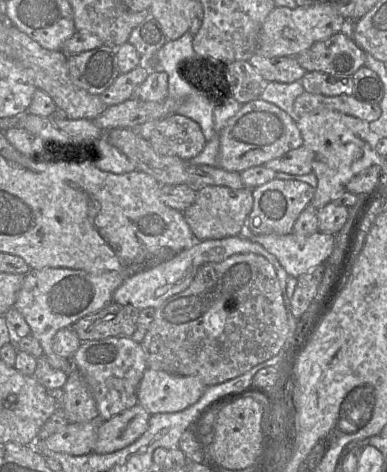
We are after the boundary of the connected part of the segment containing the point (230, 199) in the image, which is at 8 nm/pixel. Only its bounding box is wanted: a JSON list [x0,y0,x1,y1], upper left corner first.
[184,186,253,241]

